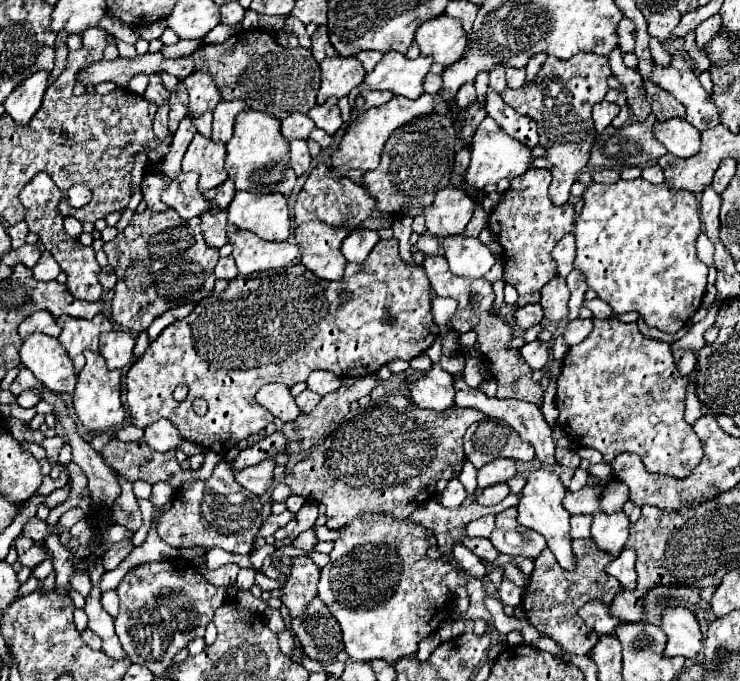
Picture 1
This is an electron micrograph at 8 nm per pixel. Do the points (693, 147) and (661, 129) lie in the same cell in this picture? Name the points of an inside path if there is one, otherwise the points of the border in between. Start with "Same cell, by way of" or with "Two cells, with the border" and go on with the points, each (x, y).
Same cell, by way of (677, 139)

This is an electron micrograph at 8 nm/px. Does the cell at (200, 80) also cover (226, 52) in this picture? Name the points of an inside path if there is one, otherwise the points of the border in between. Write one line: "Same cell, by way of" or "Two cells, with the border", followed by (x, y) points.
Two cells, with the border (196, 70), (204, 68), (209, 70), (209, 73), (213, 76), (213, 81), (215, 81), (219, 91), (221, 91), (222, 100)

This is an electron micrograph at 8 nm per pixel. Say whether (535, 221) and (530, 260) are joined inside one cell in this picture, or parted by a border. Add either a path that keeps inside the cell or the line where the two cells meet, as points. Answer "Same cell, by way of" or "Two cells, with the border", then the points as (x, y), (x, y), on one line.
Same cell, by way of (529, 241)

